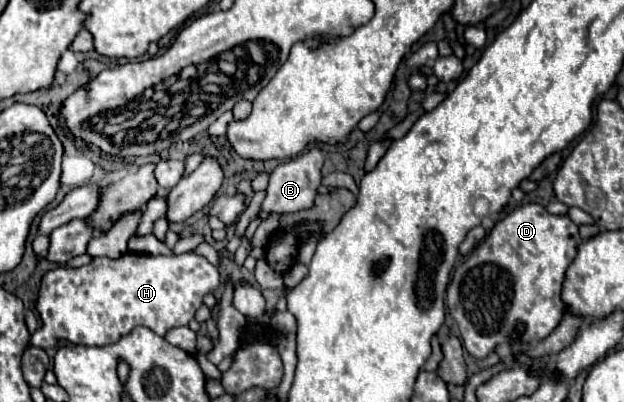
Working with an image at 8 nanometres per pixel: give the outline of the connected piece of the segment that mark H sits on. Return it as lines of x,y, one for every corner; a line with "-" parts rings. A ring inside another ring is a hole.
124,253
118,259
94,257
78,269
58,267
48,271
40,283
34,307
40,313
42,329
30,337
30,343
42,349
56,347
58,341
110,345
140,325
152,329
156,335
166,335
172,327
188,325
202,305
202,297
214,293
218,285
218,269
196,253
174,257

